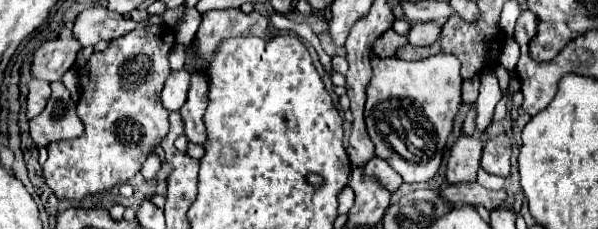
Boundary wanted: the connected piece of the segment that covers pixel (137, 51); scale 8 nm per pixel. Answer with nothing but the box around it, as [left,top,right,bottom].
[43,25,173,201]

